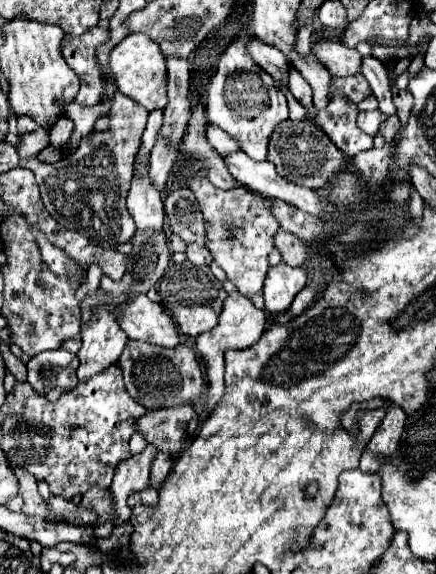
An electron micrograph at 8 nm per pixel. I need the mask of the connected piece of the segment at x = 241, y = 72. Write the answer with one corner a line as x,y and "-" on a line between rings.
245,36
235,38
229,48
219,56
205,84
205,108
209,122
221,126
233,138
241,142
241,150
253,160
267,160
267,144
271,132
279,122
289,118
288,103
283,92
275,86
275,80
245,54

